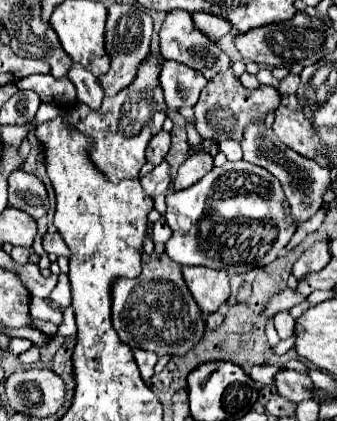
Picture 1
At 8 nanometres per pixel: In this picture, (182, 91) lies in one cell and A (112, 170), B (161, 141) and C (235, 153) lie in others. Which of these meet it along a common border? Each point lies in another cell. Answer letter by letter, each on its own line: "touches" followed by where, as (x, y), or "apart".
A: touches (161, 85)
B: apart
C: apart

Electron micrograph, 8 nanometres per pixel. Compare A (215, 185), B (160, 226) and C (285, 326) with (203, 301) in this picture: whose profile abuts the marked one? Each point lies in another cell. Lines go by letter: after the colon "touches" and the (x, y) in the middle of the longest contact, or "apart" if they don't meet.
A: touches (208, 267)
B: apart
C: apart

